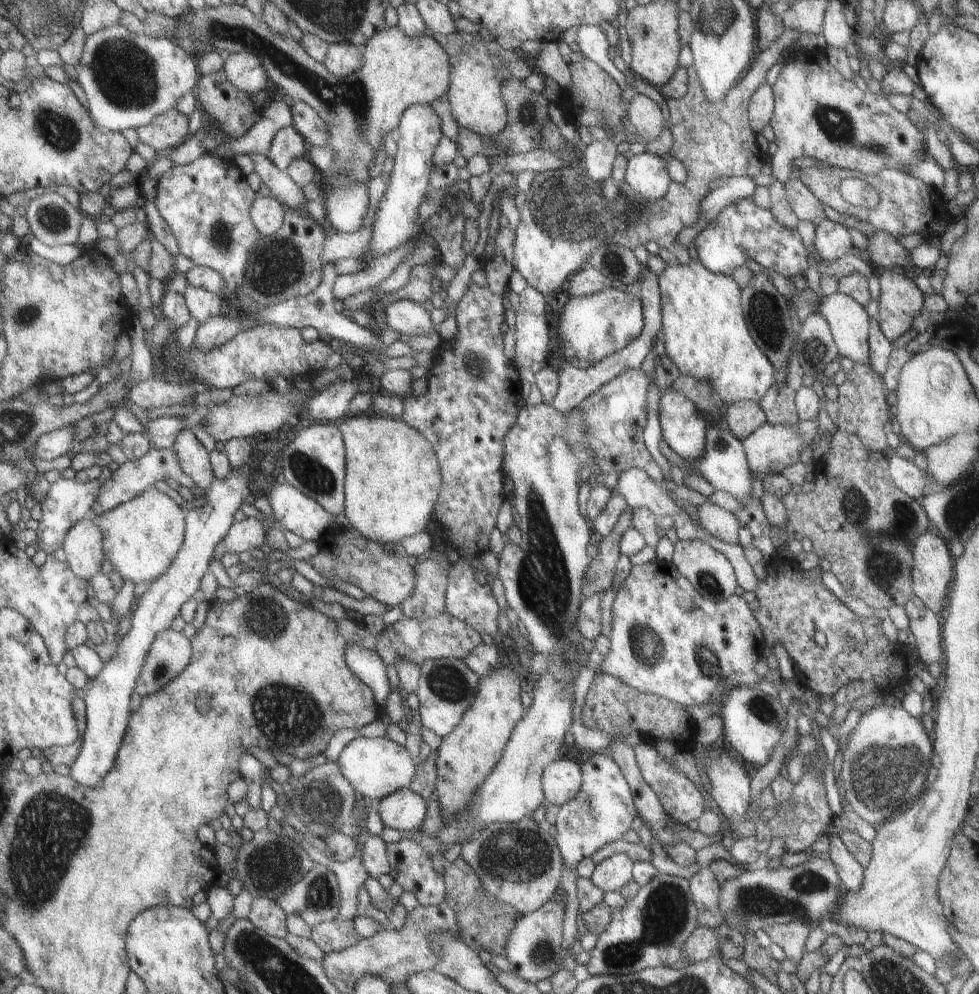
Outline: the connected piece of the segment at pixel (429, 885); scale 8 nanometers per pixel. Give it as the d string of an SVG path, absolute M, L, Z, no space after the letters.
M404 837L399 842L389 844L387 852L392 864L391 876L404 890L414 893L419 905L430 907L446 902L447 885L445 877L434 870L434 862L432 862L430 856L424 851L423 845Z

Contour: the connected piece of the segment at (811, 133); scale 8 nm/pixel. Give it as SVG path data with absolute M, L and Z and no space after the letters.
M823 50L814 51L797 51L785 62L784 69L780 72L776 83L772 85L774 94L774 111L772 114L770 126L774 129L776 135L776 146L778 150L774 152L774 156L768 158L768 163L772 167L772 175L776 181L786 183L789 180L790 168L792 168L794 161L798 158L812 157L819 163L827 162L832 167L839 167L840 169L847 169L852 171L859 171L860 173L867 173L874 175L883 169L897 169L898 171L905 171L908 165L915 165L920 160L918 153L927 149L926 134L919 126L914 126L909 120L907 114L902 114L897 111L894 106L888 102L886 96L882 92L876 94L870 90L861 90L854 81L848 81L827 62L827 56Z

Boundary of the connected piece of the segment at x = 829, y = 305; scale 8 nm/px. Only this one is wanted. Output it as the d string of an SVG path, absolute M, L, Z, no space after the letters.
M837 291L834 294L830 294L830 296L821 298L817 312L829 325L831 336L839 355L851 359L854 363L864 362L869 366L869 345L867 339L870 329L870 318L865 308L856 300L850 298L850 296Z

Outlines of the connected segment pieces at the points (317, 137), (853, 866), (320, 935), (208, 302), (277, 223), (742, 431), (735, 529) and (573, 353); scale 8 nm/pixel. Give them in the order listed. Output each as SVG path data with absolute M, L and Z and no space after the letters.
M303 101L291 102L293 125L308 140L318 147L326 147L331 138L327 123L322 116Z
M829 835L830 838L830 859L836 866L839 880L844 892L854 892L861 886L863 880L862 867L848 850L841 844L837 835Z
M340 918L314 927L311 938L327 954L347 950L362 940L354 928L354 920Z
M188 285L185 296L187 297L187 304L191 314L201 325L210 318L228 311L224 296L207 289Z
M256 192L255 202L251 209L251 216L260 233L266 237L278 233L286 222L287 208L274 196L262 196Z
M741 399L726 407L726 424L730 427L731 433L740 440L746 439L767 422L756 401Z
M708 501L696 508L696 516L700 526L711 536L724 543L739 545L739 523L731 512Z
M613 287L588 295L570 296L562 314L558 316L558 344L565 357L576 358L594 365L630 345L642 331L643 309L640 300Z

